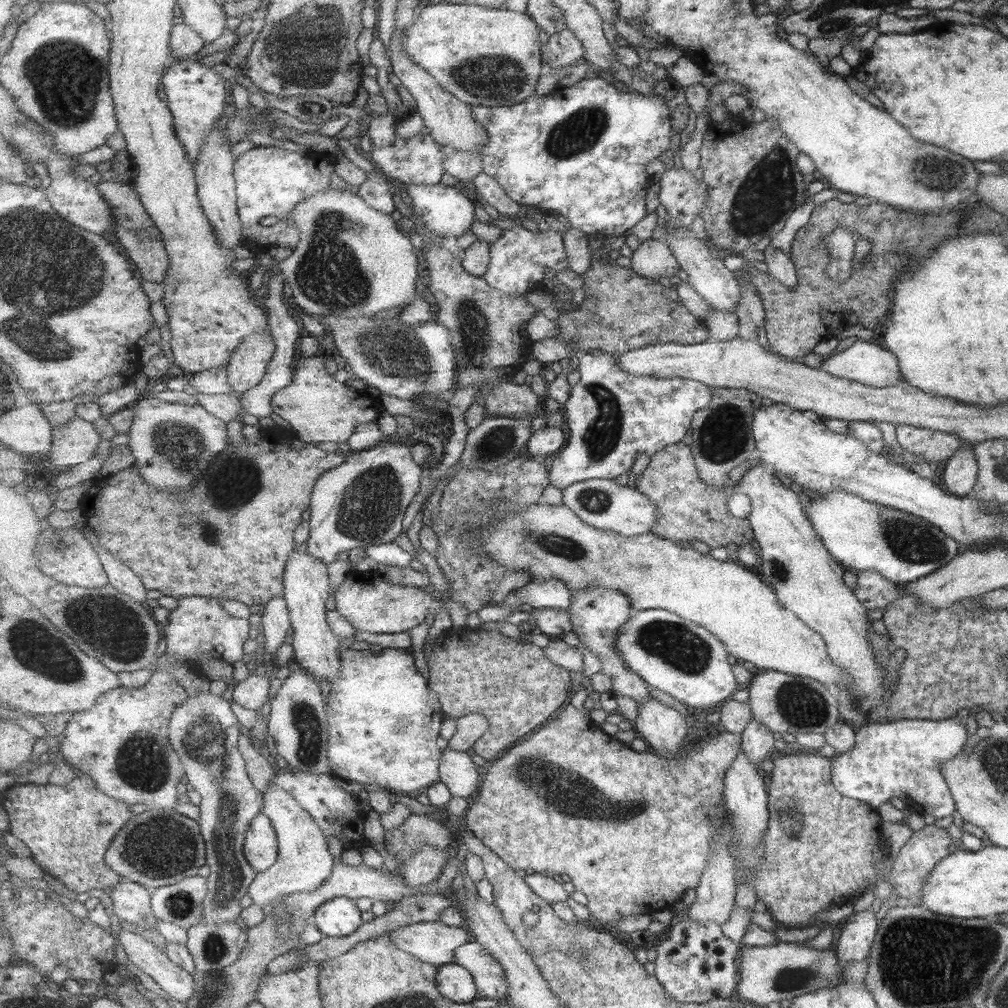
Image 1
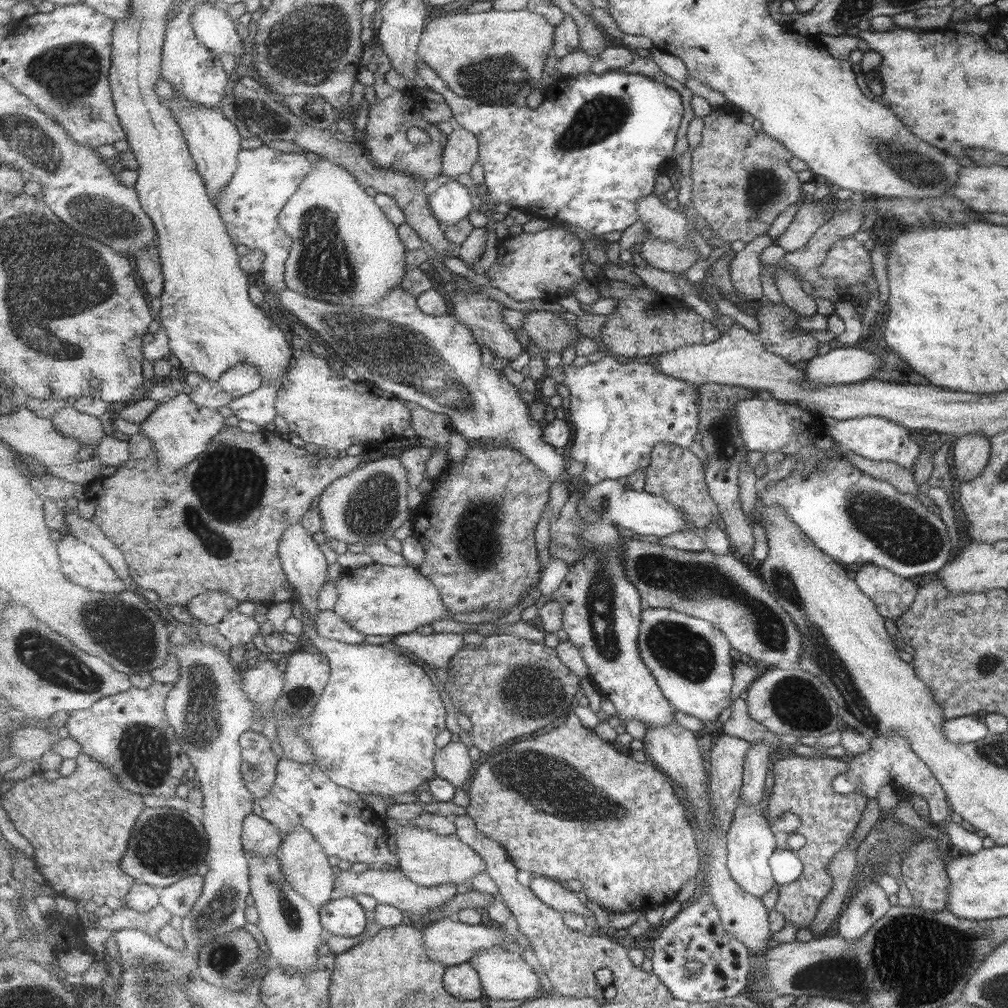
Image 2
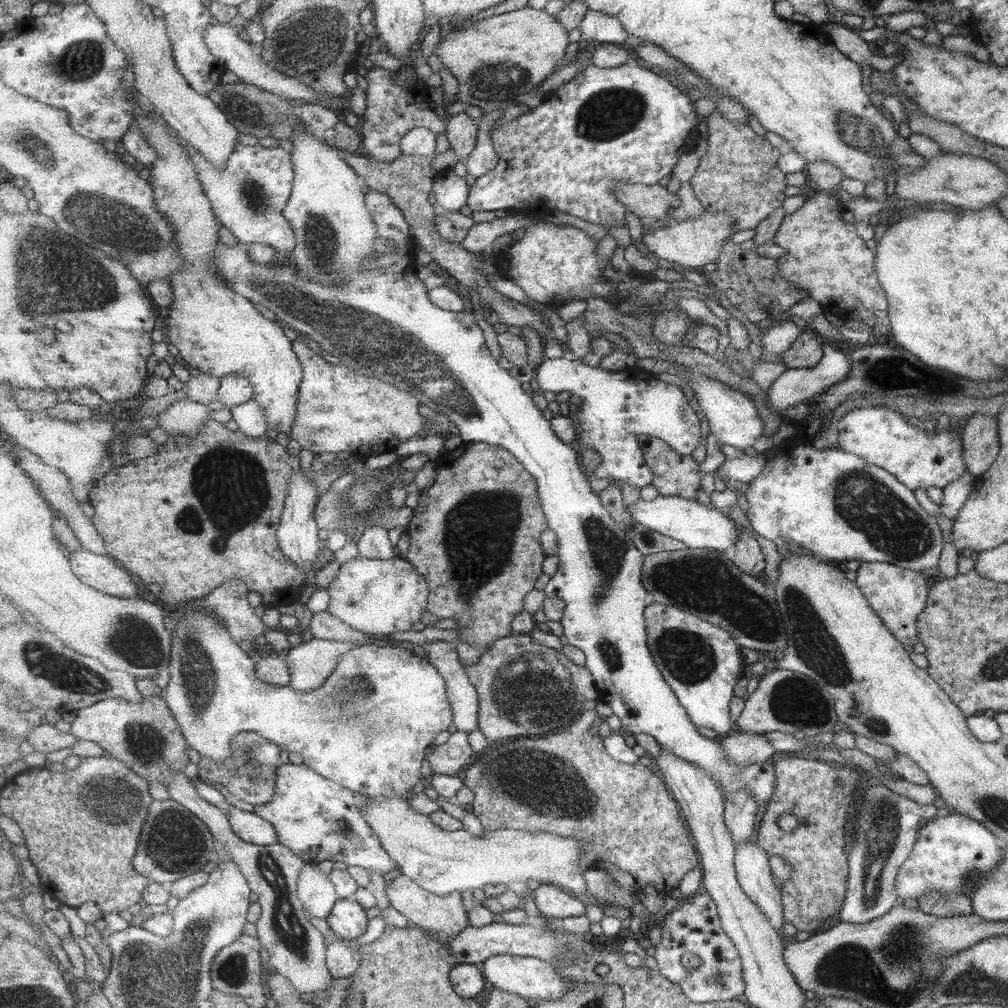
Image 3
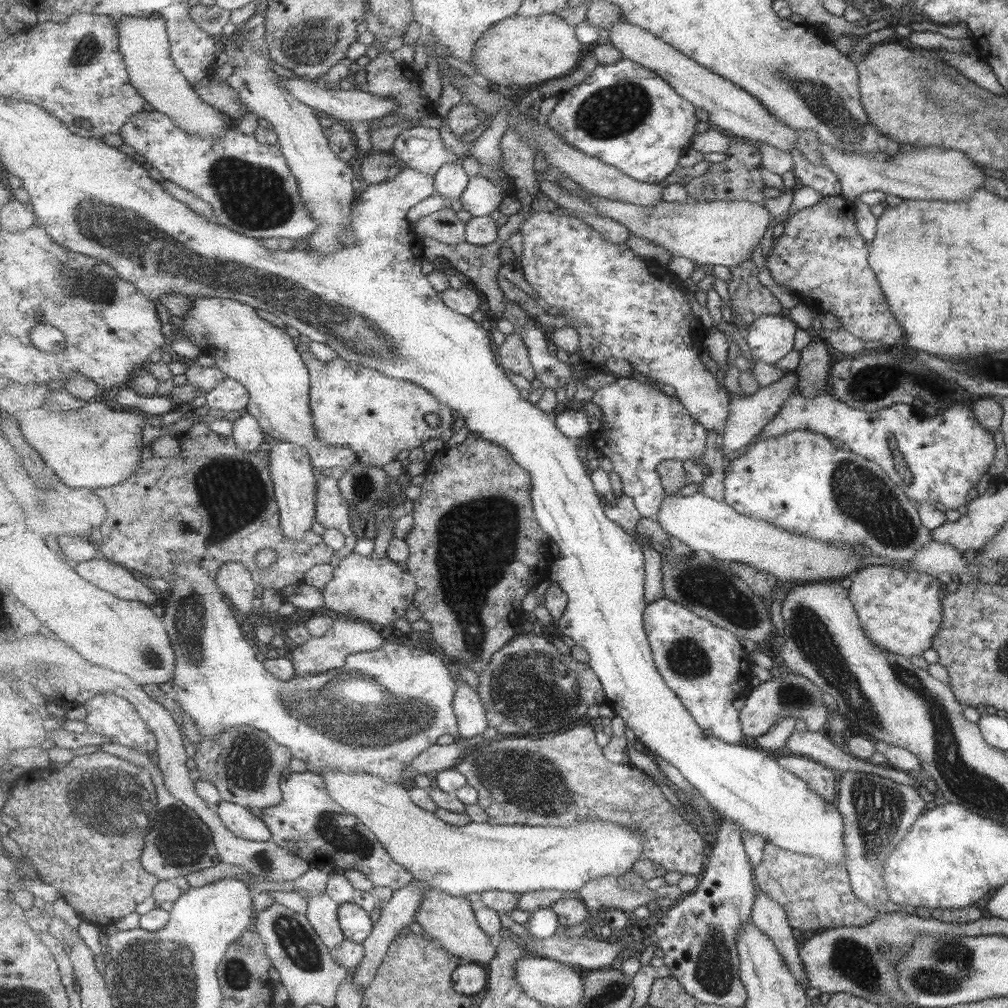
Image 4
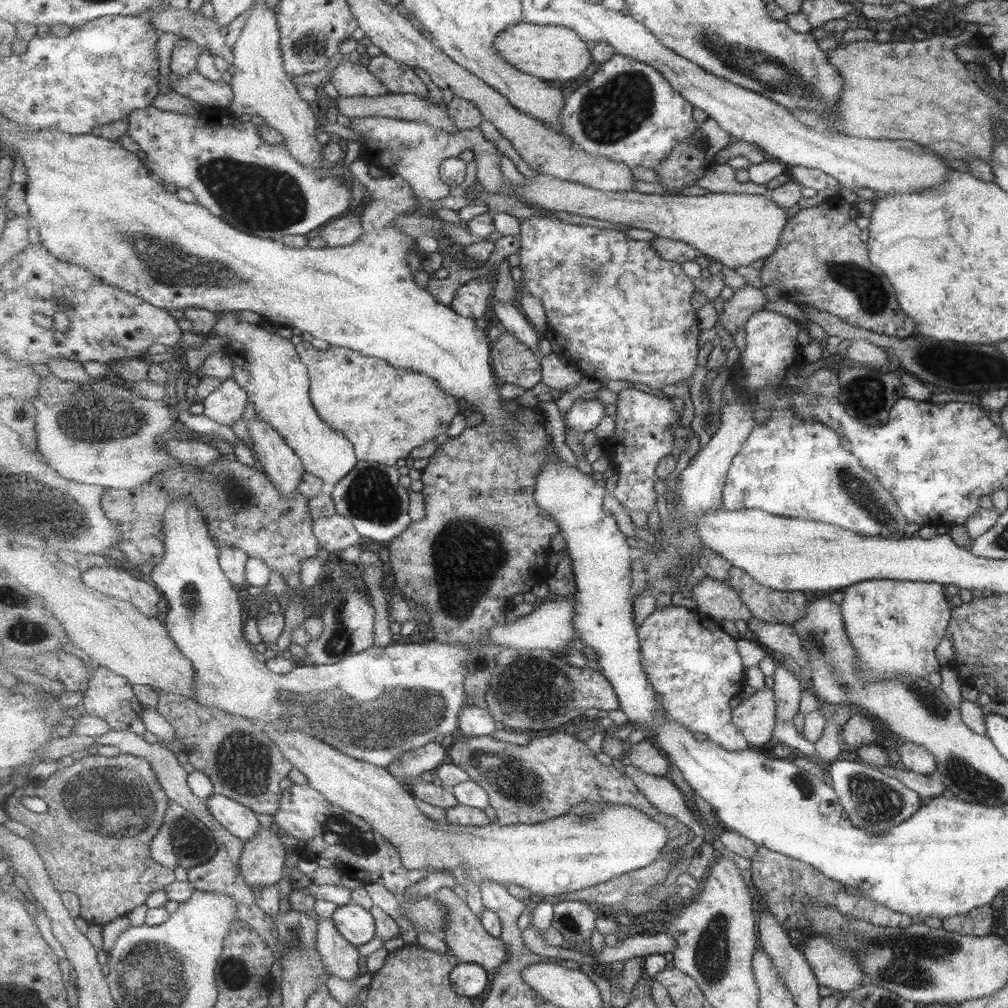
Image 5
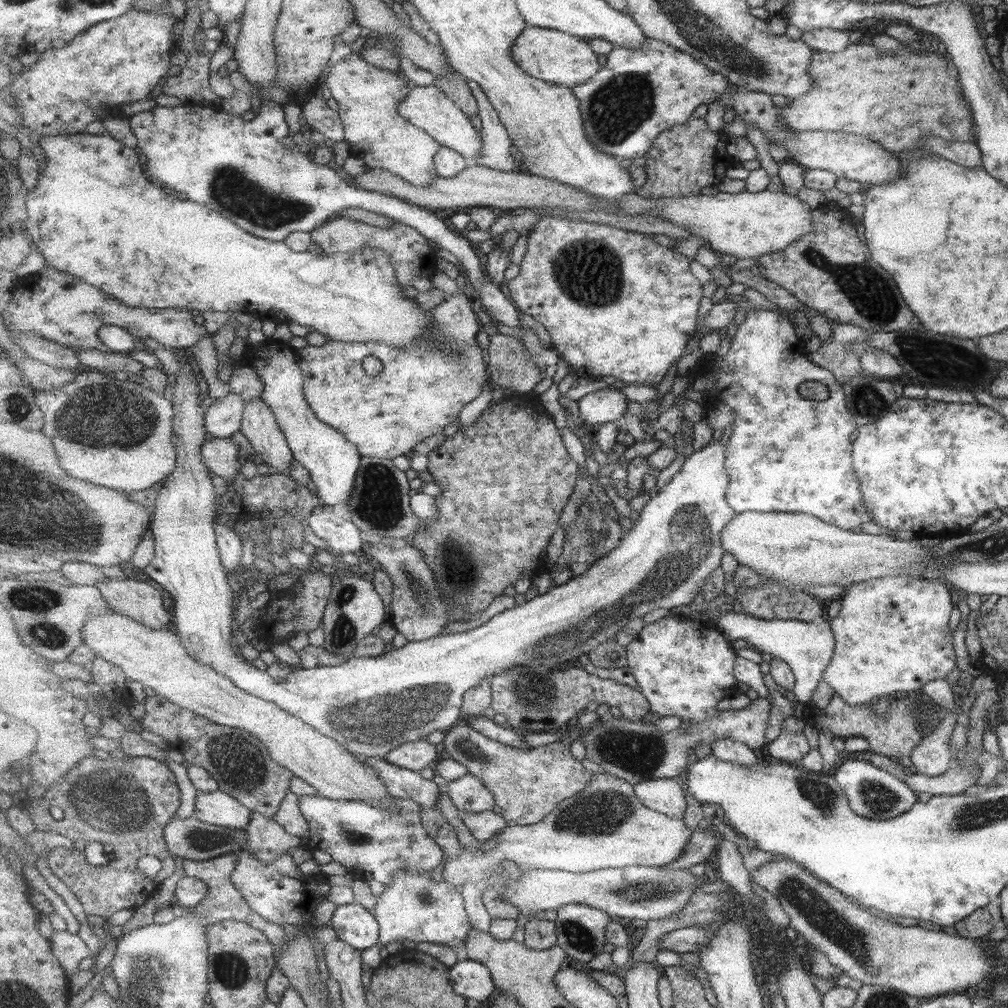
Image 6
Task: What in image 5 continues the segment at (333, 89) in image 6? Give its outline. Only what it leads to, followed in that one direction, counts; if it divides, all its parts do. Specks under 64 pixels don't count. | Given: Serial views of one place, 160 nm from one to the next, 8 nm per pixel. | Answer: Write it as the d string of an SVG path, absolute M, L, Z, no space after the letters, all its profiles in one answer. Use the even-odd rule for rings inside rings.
M341 62L334 69L330 82L337 90L339 96L376 97L385 96L390 93L386 89L386 86L372 72L369 72L367 67L363 67L360 63ZM361 117L351 119L351 130L359 133L363 160L381 166L389 175L401 175L412 184L418 198L441 200L449 196L449 185L441 178L440 170L444 160L457 158L467 149L473 150L476 160L481 162L478 182L489 193L497 193L504 188L505 173L501 166L501 155L491 140L483 136L480 129L465 129L449 132L432 127L426 122L399 120L387 117Z

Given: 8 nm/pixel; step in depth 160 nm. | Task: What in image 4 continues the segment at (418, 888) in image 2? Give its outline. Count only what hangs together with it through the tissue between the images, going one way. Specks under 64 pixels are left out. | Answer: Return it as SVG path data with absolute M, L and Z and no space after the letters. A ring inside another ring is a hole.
M431 887L423 897L417 910L415 923L433 939L436 939L445 949L462 958L462 964L477 961L489 964L496 955L497 946L491 937L481 929L476 918L476 912L471 908L471 900L467 896L451 896L440 888Z

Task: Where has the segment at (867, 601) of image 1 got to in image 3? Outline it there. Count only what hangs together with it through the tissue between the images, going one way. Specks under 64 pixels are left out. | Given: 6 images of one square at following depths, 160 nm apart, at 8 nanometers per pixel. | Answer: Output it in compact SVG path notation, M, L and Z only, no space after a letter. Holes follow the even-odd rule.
M860 562L856 569L855 584L866 596L870 607L877 612L893 636L901 644L913 645L918 642L916 637L916 618L924 610L928 596L925 580L919 573L908 568L899 568L894 564L883 562Z

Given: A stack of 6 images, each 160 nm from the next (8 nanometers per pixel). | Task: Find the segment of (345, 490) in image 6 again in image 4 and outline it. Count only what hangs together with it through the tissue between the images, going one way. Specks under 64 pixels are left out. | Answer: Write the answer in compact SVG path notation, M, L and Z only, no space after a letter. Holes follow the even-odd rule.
M192 298L192 300L193 308L189 310L187 318L179 327L176 327L174 337L191 339L191 343L202 350L202 354L214 357L215 366L225 373L225 377L240 381L249 389L251 404L246 410L257 418L265 434L278 443L299 444L307 448L307 452L312 456L312 465L317 471L327 468L338 468L340 471L358 460L358 454L353 450L346 447L331 447L317 439L310 405L310 373L298 346L293 342L293 336L287 334L286 327L277 328L271 322L266 322L255 312L255 308L248 307L239 300L221 298Z

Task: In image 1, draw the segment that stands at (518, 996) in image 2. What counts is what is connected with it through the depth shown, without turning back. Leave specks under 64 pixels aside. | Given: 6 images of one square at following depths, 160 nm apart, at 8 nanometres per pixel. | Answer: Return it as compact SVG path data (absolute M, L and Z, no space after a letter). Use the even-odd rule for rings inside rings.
M475 940L455 950L455 964L464 966L474 976L482 997L507 998L508 982L504 968Z

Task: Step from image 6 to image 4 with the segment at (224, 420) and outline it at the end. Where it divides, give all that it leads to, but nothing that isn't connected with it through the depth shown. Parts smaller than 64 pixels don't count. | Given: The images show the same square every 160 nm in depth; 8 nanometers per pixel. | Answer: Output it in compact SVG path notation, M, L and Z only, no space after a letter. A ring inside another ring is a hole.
M228 377L205 397L211 409L222 410L225 413L233 412L233 410L243 410L251 404L249 389L240 381Z

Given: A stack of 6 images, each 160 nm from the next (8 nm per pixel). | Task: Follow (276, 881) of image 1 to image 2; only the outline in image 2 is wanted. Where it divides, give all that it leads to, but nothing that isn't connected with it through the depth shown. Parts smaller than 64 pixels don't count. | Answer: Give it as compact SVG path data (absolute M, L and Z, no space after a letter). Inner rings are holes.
M297 826L284 837L279 851L279 863L282 866L281 872L289 884L309 902L321 908L331 901L329 898L336 888L334 866L329 864L329 856L319 844L316 836L305 826Z

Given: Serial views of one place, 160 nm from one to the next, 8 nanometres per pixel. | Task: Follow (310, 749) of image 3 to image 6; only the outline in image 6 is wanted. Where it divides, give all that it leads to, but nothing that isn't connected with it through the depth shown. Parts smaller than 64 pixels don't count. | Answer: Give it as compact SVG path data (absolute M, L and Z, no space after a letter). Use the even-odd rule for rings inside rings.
M179 348L172 350L179 360L179 370L177 372L177 382L173 389L173 402L176 412L176 420L174 420L174 440L175 446L177 446L178 463L175 472L172 472L165 481L165 486L160 492L159 498L156 502L156 512L154 513L153 520L150 528L152 529L155 542L155 557L151 560L149 565L143 570L145 574L149 574L149 577L157 582L161 587L170 593L175 604L173 624L174 631L178 633L182 640L183 646L186 652L191 655L191 658L201 661L203 664L212 666L217 672L220 672L223 676L228 676L233 684L236 684L239 688L245 689L245 692L253 693L255 696L261 697L269 702L274 702L279 708L285 709L287 712L293 714L304 720L307 724L313 725L319 732L324 733L325 736L335 739L340 742L349 752L354 755L364 757L386 757L392 750L395 750L399 746L403 746L408 742L415 742L417 740L427 738L427 733L447 730L453 728L457 722L459 722L459 716L464 711L464 696L468 690L476 687L479 683L482 683L483 679L491 678L500 672L509 670L517 665L527 665L532 667L538 667L539 665L545 665L549 668L560 668L568 660L575 660L579 658L581 654L589 654L597 645L603 644L608 640L615 638L616 634L629 622L629 619L634 617L642 617L651 612L651 610L657 610L657 608L675 608L675 606L683 606L691 604L691 602L701 599L701 592L703 586L705 586L705 579L712 576L712 572L717 570L721 566L721 558L725 556L724 544L721 542L721 533L724 528L728 526L729 522L735 518L736 512L733 507L728 503L727 495L728 488L730 485L730 474L726 466L728 462L727 443L716 441L709 444L707 448L699 450L699 452L693 453L682 466L682 469L673 477L673 480L659 493L651 495L650 501L646 504L646 507L642 510L639 519L634 522L627 532L625 532L622 542L616 549L613 549L607 556L593 561L592 567L585 573L581 574L581 577L573 577L565 585L557 585L555 588L549 589L548 592L542 595L537 595L535 598L527 601L523 605L516 605L512 609L507 609L502 613L497 613L494 617L491 617L489 621L480 627L475 627L470 631L464 631L462 633L444 634L437 635L430 639L422 641L408 641L402 647L390 648L385 654L376 657L350 657L345 660L343 664L331 665L317 668L304 668L296 669L289 673L284 680L277 680L269 674L268 670L259 670L257 666L254 666L251 661L245 660L241 656L239 646L235 638L233 637L233 631L238 627L236 622L237 615L237 597L238 594L233 592L231 584L227 582L227 578L230 577L226 571L225 565L222 563L220 555L220 548L218 545L218 536L216 533L216 518L219 516L219 508L217 507L215 494L215 488L213 488L213 482L211 482L211 476L209 476L210 468L204 463L203 456L201 456L201 448L204 448L204 444L207 440L205 413L206 410L199 406L202 395L199 394L197 389L197 383L201 379L198 371L192 370L190 365L187 363L187 358L184 354L179 353Z

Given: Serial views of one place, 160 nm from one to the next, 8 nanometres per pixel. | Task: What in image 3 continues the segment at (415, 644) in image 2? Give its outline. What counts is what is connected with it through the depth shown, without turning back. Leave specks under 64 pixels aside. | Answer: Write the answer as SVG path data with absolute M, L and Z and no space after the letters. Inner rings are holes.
M446 641L422 644L427 661L437 668L445 679L445 690L451 709L454 710L454 725L457 730L473 732L479 726L479 695L471 682L466 667L459 660L455 645Z

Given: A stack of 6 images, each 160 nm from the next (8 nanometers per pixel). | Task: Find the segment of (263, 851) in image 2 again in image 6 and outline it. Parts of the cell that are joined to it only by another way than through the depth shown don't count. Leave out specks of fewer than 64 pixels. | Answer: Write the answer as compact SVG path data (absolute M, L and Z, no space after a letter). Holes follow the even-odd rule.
M221 790L209 793L198 791L195 806L193 816L207 824L246 830L251 823L253 811Z

